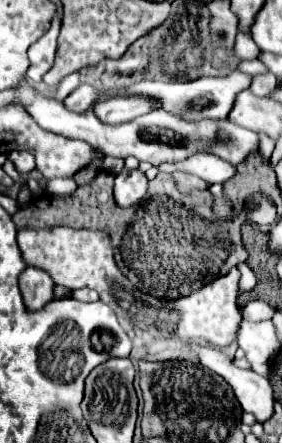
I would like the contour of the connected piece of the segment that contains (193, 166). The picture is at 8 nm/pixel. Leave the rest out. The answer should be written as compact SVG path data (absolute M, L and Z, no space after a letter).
M195 153L191 155L187 161L183 161L181 165L169 165L163 163L158 167L160 172L171 173L175 169L179 171L189 171L211 184L223 184L231 179L235 173L236 168L227 161L213 157L211 153Z

